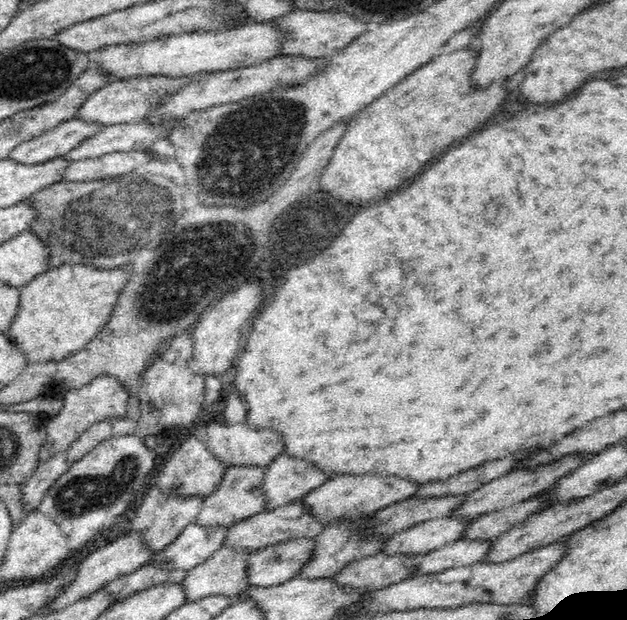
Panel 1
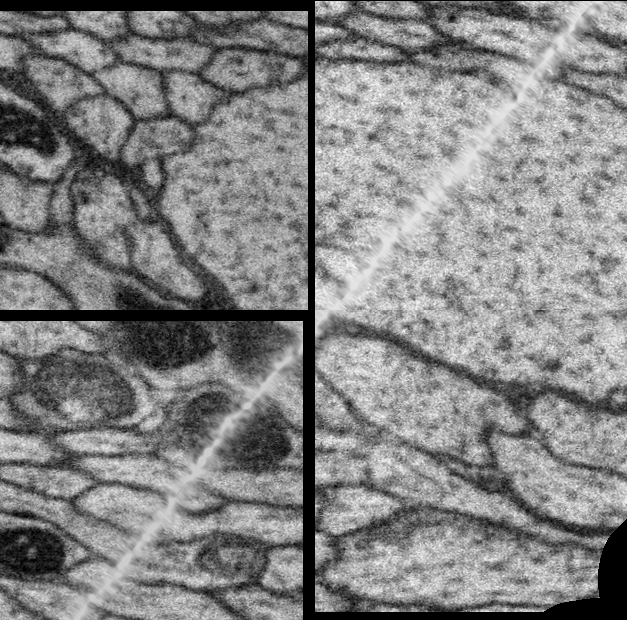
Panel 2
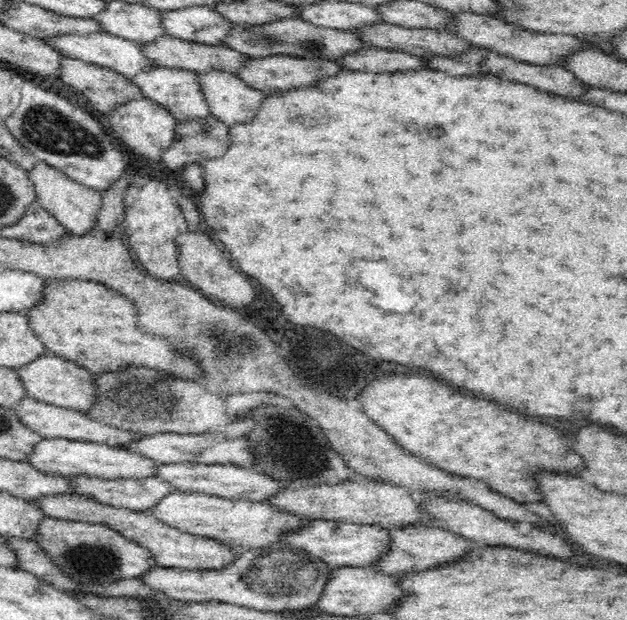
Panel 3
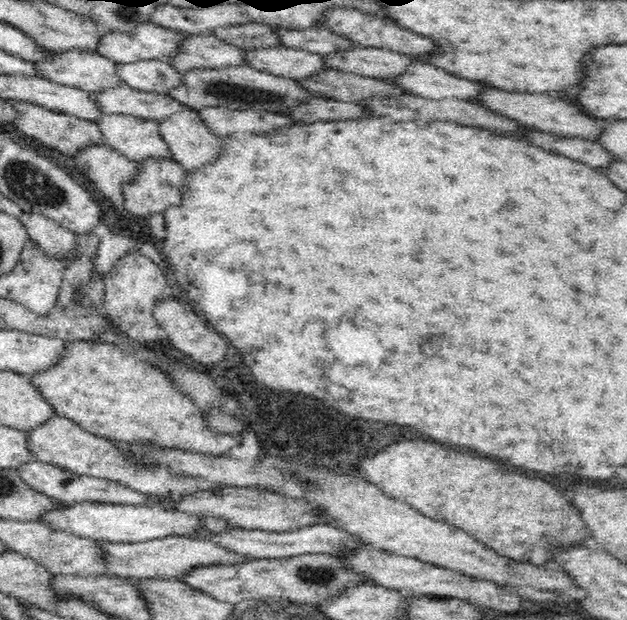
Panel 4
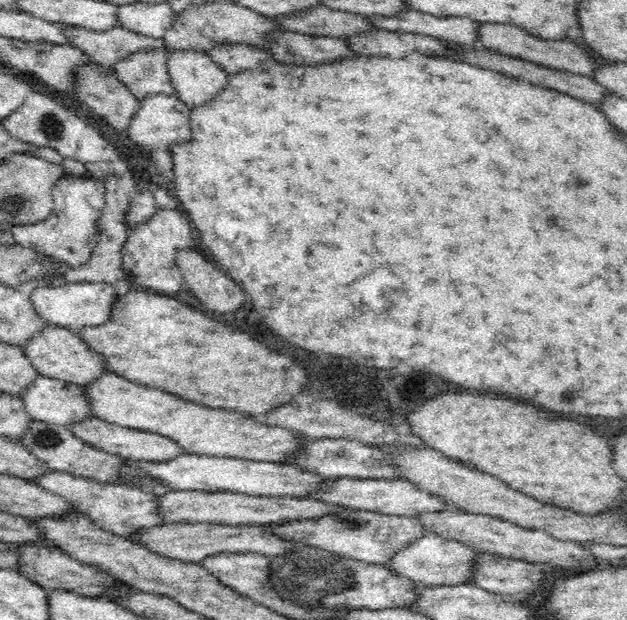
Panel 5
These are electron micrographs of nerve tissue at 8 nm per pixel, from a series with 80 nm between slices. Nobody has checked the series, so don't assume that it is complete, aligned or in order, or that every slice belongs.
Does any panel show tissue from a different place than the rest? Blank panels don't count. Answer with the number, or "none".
none

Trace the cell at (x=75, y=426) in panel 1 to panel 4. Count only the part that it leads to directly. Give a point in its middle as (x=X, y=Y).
(x=56, y=239)

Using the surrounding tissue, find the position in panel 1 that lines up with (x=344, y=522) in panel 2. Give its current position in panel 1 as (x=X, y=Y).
(x=329, y=11)

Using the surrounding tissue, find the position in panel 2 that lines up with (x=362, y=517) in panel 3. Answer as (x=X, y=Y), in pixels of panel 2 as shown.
(x=325, y=482)

